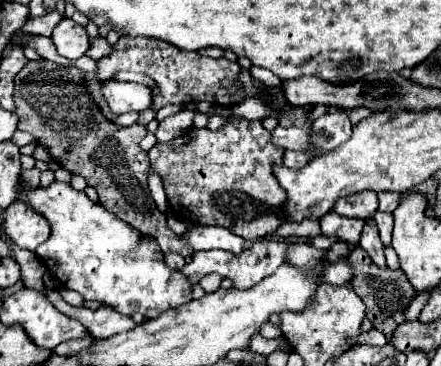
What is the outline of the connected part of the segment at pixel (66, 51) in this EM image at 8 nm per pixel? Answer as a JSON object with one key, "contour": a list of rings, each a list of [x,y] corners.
{"contour":[[[66,17],[56,25],[56,29],[52,33],[52,41],[54,41],[58,53],[68,59],[82,57],[86,53],[86,49],[90,47],[86,29]]]}

